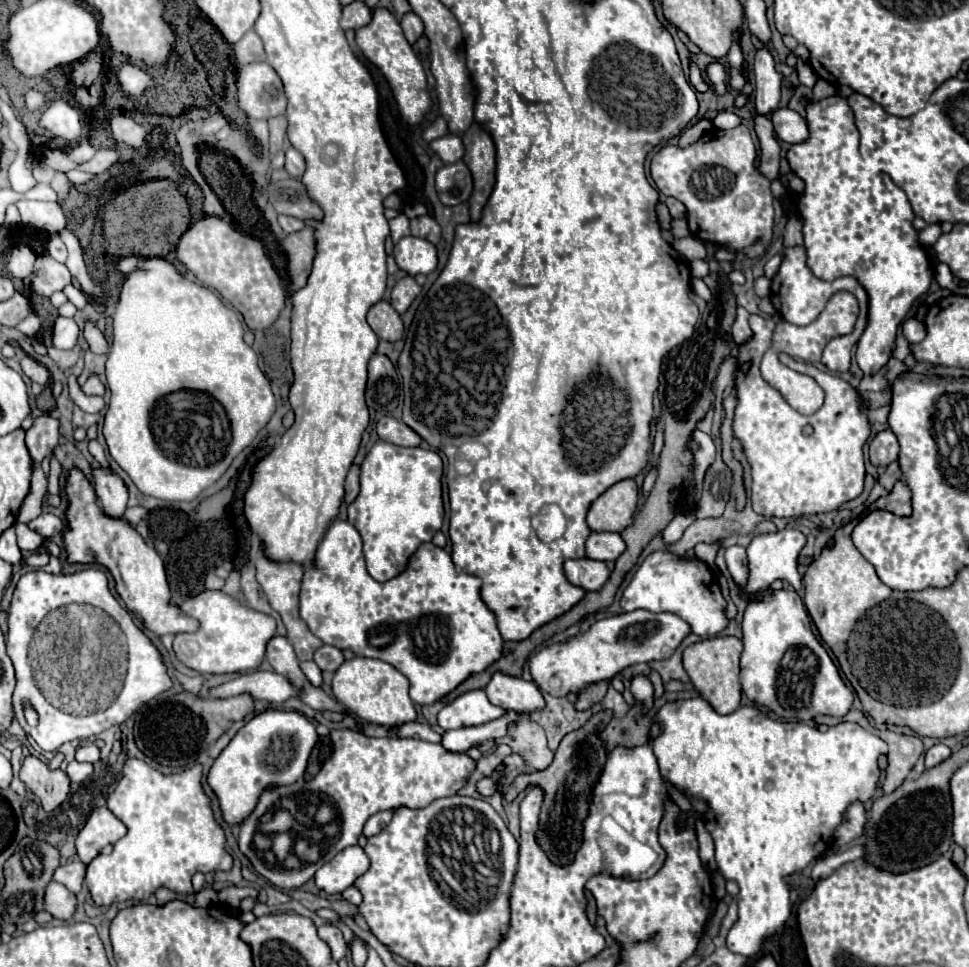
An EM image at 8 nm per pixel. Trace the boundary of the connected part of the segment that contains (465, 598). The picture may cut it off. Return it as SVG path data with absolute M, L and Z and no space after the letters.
M334 520L330 524L316 552L316 568L304 572L300 616L324 644L350 650L356 656L384 660L400 670L410 680L410 698L416 704L434 704L468 676L492 666L502 652L502 638L494 614L480 598L480 578L460 574L444 548L426 542L412 554L404 572L388 582L376 582L366 570L358 530L344 520Z

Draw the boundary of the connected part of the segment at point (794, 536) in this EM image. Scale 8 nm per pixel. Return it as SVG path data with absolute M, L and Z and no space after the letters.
M778 530L774 534L762 534L762 536L756 536L750 546L746 548L748 550L748 580L746 584L742 586L746 594L756 594L758 590L770 586L774 580L788 580L796 590L802 588L802 578L798 574L798 554L802 550L802 546L806 544L806 536L798 530Z

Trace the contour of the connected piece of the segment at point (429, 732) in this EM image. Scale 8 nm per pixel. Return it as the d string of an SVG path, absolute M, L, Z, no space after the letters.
M420 722L398 724L398 726L392 726L390 730L402 738L418 738L418 740L426 740L426 742L440 742L440 734L436 734L428 724L420 724Z

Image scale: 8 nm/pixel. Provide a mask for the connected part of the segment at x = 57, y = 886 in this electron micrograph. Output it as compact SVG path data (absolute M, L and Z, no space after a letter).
M50 882L46 890L46 912L58 920L70 920L76 910L76 896L60 882Z

